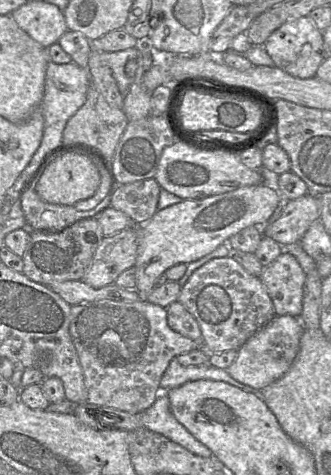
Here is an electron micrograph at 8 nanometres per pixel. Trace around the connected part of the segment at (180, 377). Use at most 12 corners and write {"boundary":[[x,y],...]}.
{"boundary":[[174,357],[161,377],[160,392],[198,380],[222,381],[250,392],[211,365],[184,367]]}

